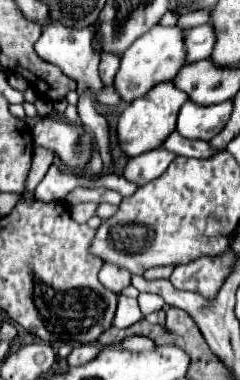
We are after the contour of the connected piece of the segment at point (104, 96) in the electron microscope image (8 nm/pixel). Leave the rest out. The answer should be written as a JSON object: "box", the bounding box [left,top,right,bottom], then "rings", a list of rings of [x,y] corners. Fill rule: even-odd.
{"box":[96,86,121,105],"rings":[[[105,86],[104,90],[96,97],[96,102],[107,105],[115,105],[121,102],[121,98],[114,86]]]}

